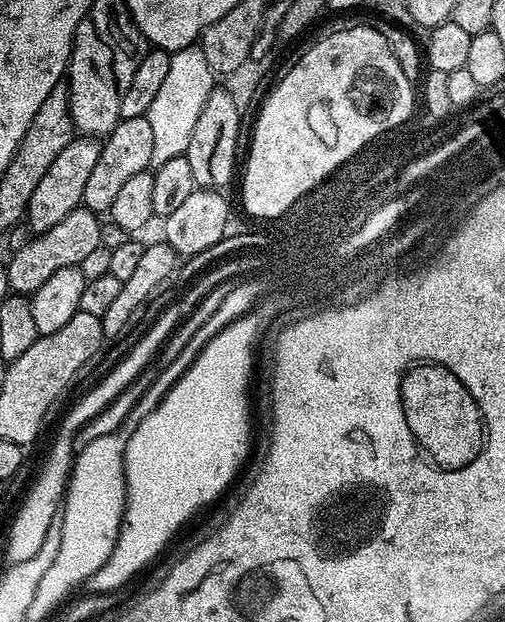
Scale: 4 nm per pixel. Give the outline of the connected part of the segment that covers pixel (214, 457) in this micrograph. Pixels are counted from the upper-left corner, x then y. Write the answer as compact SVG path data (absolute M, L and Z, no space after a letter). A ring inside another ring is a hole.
M255 311L249 312L235 322L231 322L231 326L219 330L219 334L215 334L215 338L211 338L211 342L207 342L207 346L203 346L203 354L199 354L199 358L195 358L191 370L187 370L187 374L183 374L183 378L179 378L179 382L175 382L175 386L171 386L171 390L167 390L163 402L159 402L159 406L155 406L155 410L151 410L151 414L147 414L147 418L143 418L143 422L139 422L135 434L131 434L129 439L133 444L133 456L125 456L125 518L121 521L121 533L117 539L115 550L111 550L111 558L107 558L107 562L103 562L100 570L88 580L87 588L90 593L95 594L98 588L105 588L109 592L109 580L121 580L121 576L128 576L132 581L133 578L129 575L129 568L133 568L136 577L140 577L145 572L145 567L168 546L169 539L200 508L215 503L228 490L229 483L236 478L237 471L244 466L245 459L249 456L249 443L253 440L253 424L249 421L249 379L253 376L253 351L256 350L257 344L260 345L261 343L261 319Z

